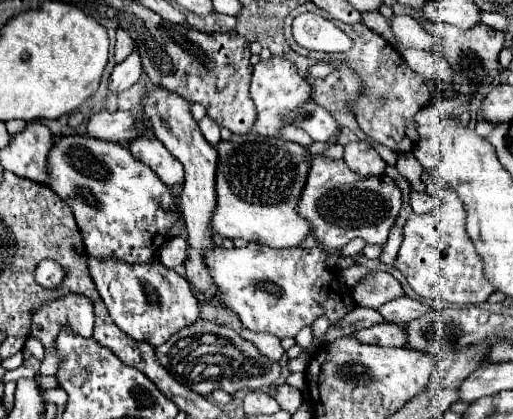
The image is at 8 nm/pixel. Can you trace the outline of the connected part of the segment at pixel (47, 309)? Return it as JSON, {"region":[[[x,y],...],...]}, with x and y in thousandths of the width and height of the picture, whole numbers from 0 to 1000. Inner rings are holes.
{"region":[[[133,699],[109,718],[86,718],[62,747],[58,800],[97,838],[97,828],[105,828],[105,800],[113,800],[113,780],[121,776],[136,776],[160,804],[179,804],[183,733],[175,714]]]}

